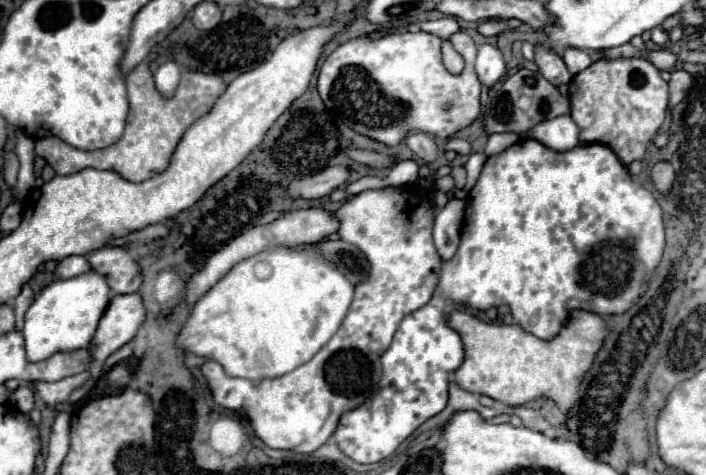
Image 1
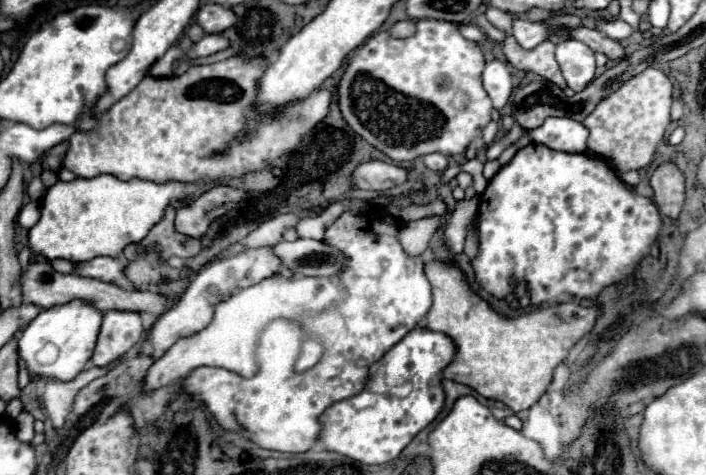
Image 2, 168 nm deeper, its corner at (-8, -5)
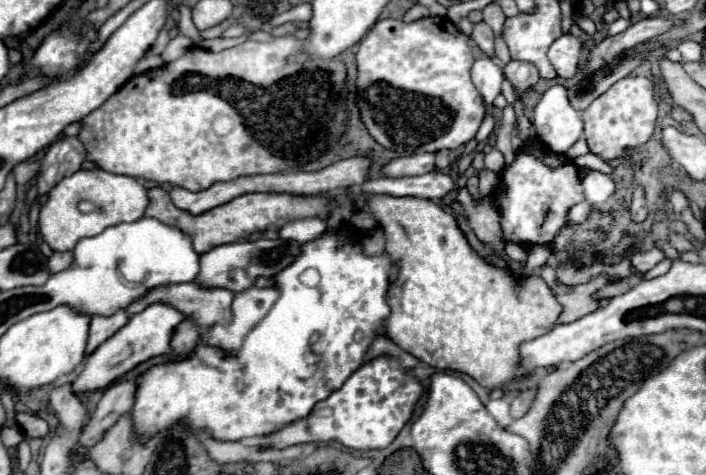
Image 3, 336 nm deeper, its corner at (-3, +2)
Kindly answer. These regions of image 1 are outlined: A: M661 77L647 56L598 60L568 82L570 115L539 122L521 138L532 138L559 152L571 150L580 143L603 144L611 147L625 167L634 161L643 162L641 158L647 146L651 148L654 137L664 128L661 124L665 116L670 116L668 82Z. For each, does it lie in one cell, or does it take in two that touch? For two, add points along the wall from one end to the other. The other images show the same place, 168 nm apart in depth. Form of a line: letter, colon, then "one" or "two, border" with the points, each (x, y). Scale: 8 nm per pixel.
A: two, border (570, 115), (578, 127), (578, 140), (580, 142)

